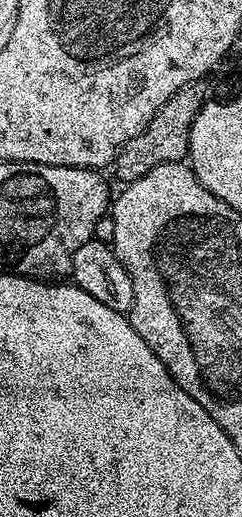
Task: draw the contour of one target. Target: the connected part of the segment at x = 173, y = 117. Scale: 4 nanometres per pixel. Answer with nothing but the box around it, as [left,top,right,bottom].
[116,83,208,183]

